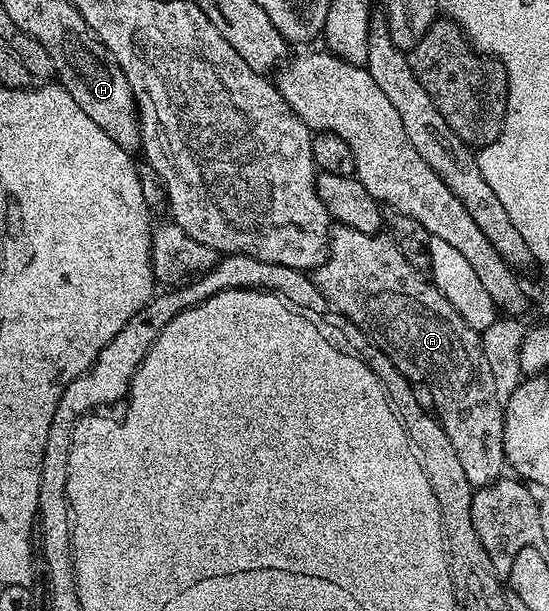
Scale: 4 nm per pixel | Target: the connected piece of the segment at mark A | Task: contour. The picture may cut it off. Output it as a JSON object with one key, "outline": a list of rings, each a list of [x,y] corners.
{"outline":[[[335,226],[330,233],[330,253],[313,272],[312,278],[327,304],[331,308],[334,306],[346,323],[360,328],[386,354],[388,361],[392,361],[392,365],[404,373],[406,379],[432,389],[436,418],[452,440],[470,486],[475,489],[487,487],[503,478],[507,470],[504,403],[497,397],[495,382],[492,381],[484,349],[479,343],[479,332],[471,329],[468,321],[464,321],[464,317],[452,309],[448,297],[444,297],[444,293],[440,293],[440,289],[421,270],[408,262],[389,234],[369,235],[351,227]]]}

